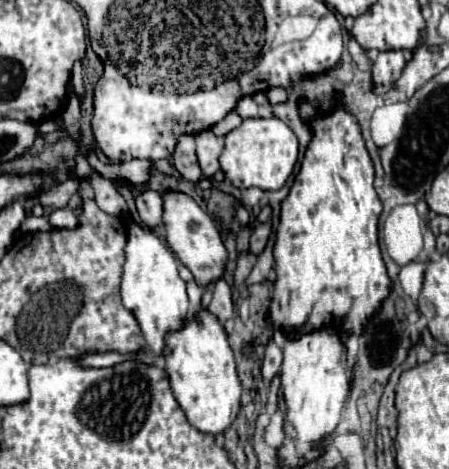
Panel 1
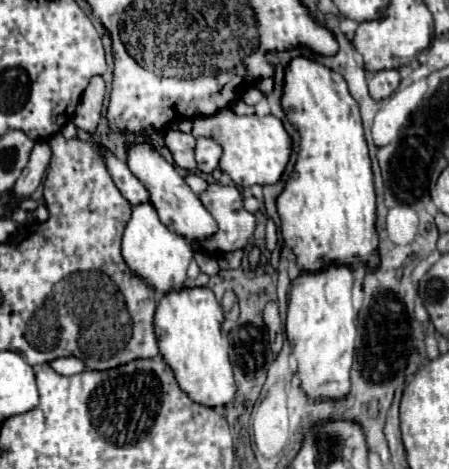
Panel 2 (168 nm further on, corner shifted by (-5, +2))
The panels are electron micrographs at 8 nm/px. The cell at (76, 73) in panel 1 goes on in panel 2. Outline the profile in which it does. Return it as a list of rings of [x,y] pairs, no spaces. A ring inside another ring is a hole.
[[[93,76],[87,90],[83,92],[83,98],[77,106],[75,112],[75,126],[93,134],[101,116],[101,104],[103,104],[103,96],[105,96],[105,82],[101,76]]]

